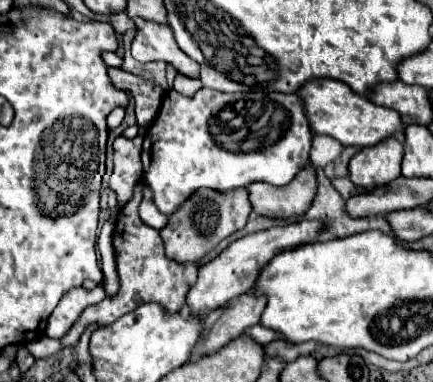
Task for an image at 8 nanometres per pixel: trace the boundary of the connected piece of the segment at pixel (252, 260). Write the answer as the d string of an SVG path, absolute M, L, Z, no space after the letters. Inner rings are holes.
M301 220L295 224L287 224L287 226L275 226L271 230L253 232L253 234L247 234L247 236L231 242L215 260L199 266L199 278L187 292L187 312L191 316L207 316L209 312L225 306L235 296L247 294L253 288L253 284L259 276L259 270L275 254L289 250L289 248L297 248L299 244L307 244L317 234L319 234L319 222Z

